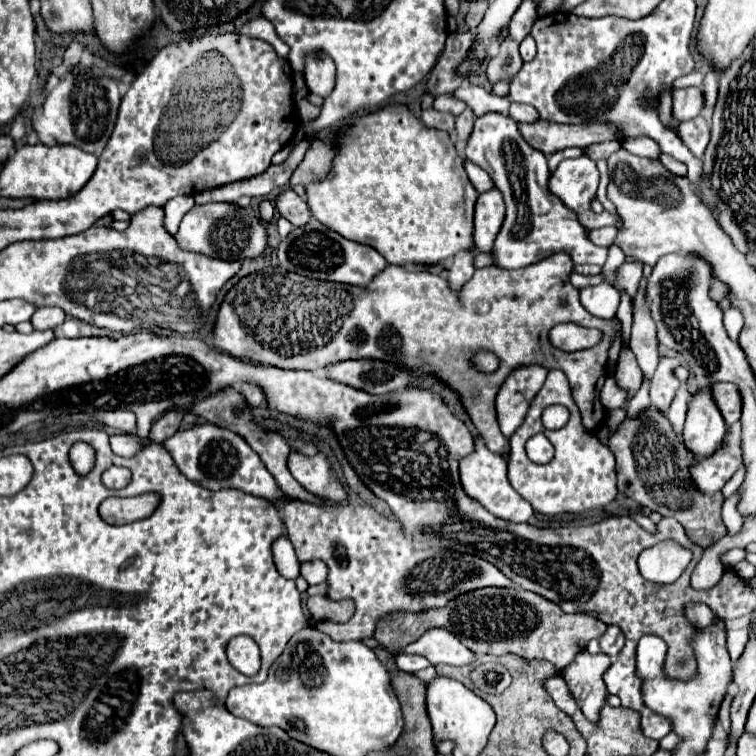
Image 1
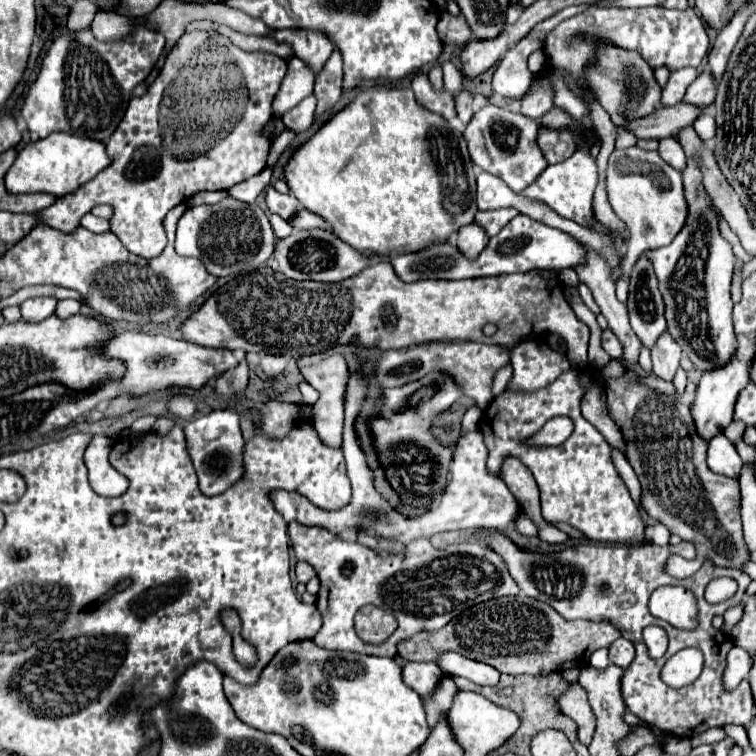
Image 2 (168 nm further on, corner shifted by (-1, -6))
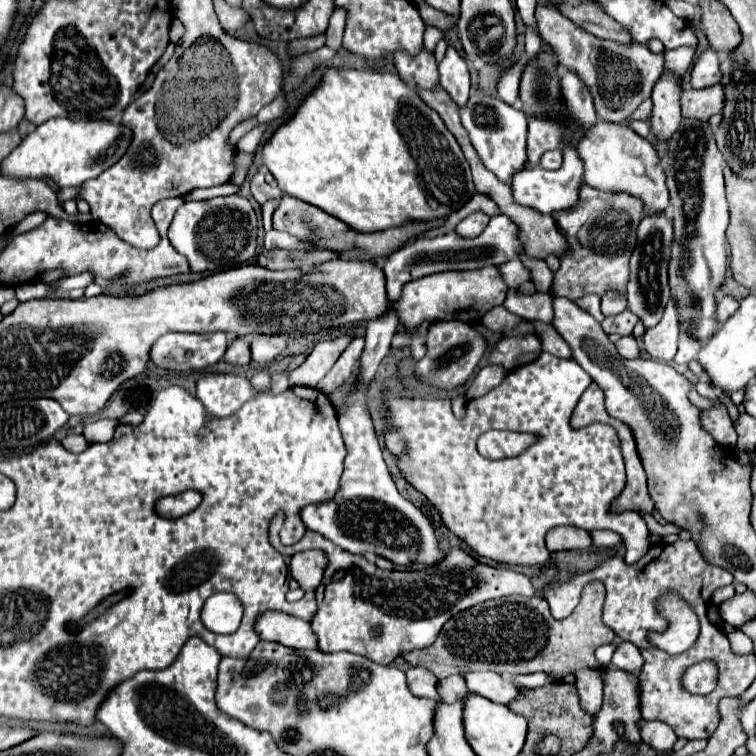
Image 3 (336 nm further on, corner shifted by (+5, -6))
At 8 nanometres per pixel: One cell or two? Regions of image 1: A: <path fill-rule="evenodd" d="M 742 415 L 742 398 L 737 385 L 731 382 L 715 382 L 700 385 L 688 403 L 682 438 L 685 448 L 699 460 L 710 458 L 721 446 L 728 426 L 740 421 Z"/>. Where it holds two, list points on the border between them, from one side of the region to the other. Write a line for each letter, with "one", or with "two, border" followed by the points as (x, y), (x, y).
A: two, border (711, 385), (710, 389), (713, 400), (727, 426)

